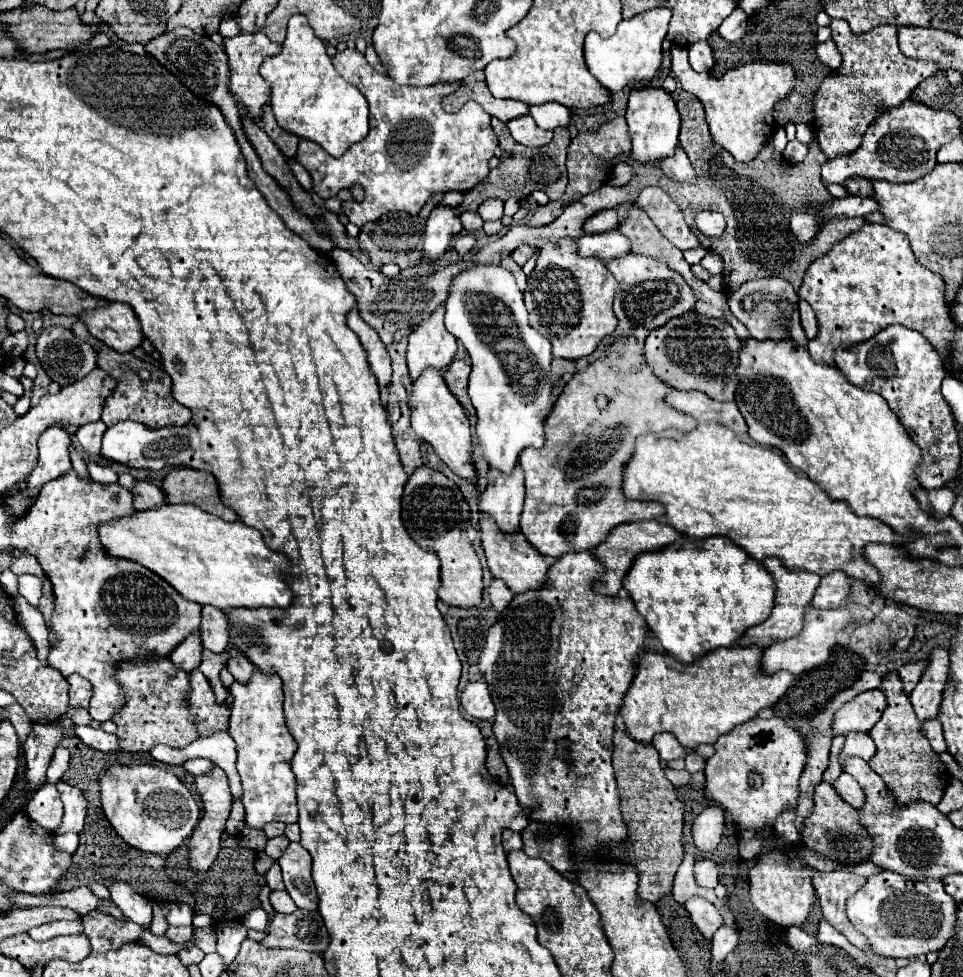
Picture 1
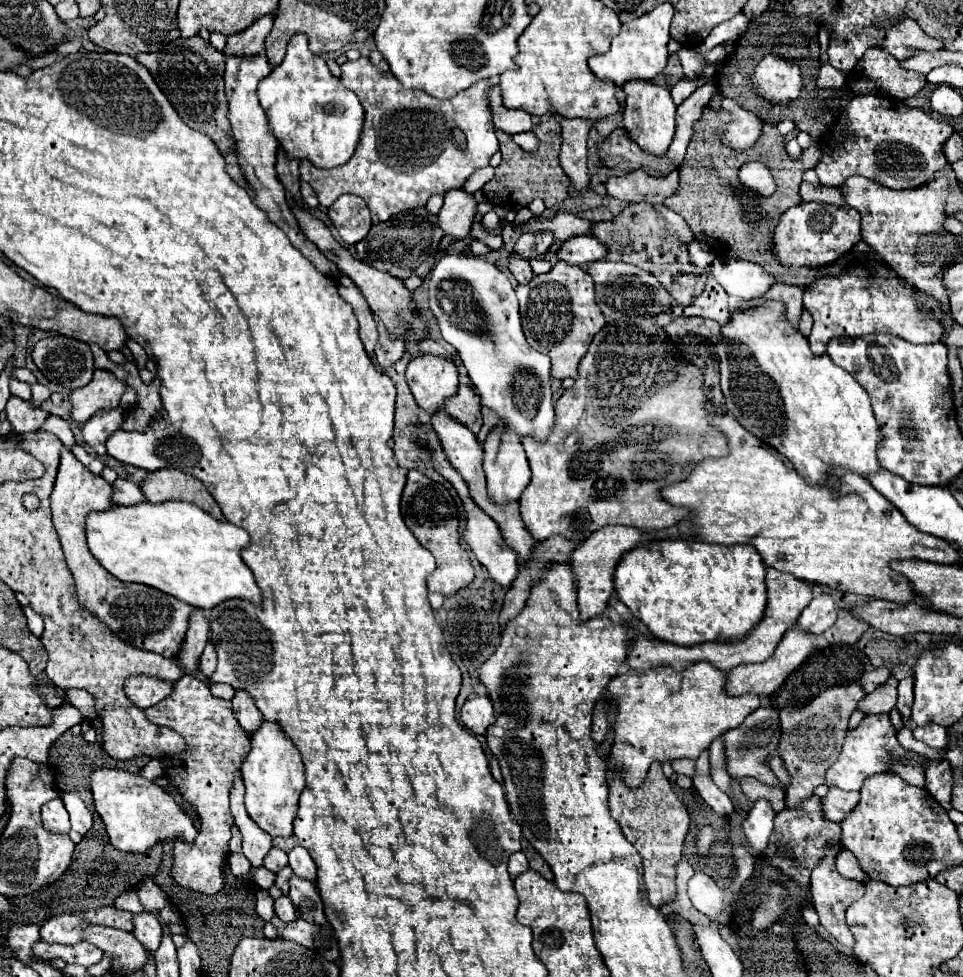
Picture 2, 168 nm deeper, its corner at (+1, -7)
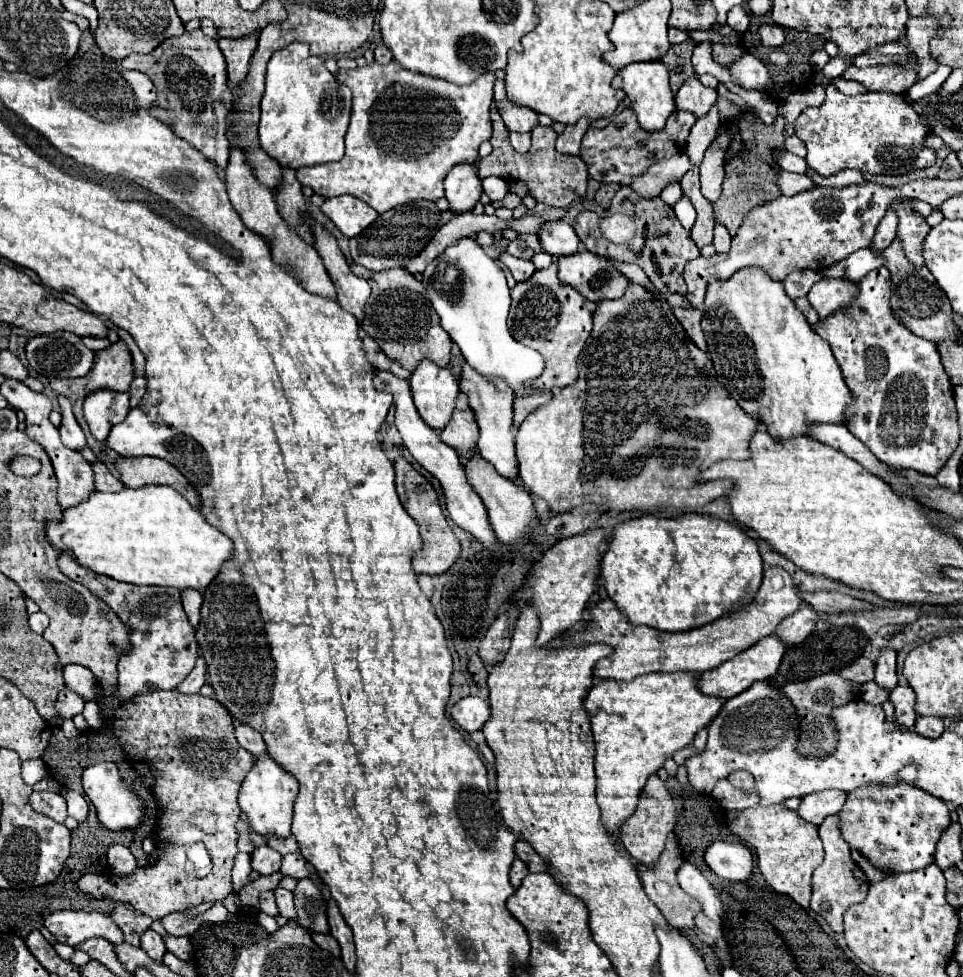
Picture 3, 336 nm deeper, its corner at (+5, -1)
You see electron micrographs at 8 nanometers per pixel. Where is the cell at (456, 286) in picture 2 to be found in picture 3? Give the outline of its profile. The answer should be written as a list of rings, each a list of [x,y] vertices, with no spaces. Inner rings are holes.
[[[460,239],[460,243],[450,245],[442,255],[442,261],[448,265],[428,265],[424,269],[422,283],[428,291],[432,309],[440,317],[442,329],[450,335],[450,339],[458,345],[464,361],[476,369],[486,379],[504,379],[506,385],[518,393],[518,389],[526,389],[528,381],[534,381],[544,371],[544,357],[530,347],[518,343],[508,331],[508,311],[510,311],[510,291],[506,285],[504,271],[484,253],[484,249],[474,239]]]

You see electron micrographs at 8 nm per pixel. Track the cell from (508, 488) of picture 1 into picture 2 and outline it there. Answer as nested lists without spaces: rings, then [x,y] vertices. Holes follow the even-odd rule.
[[[494,427],[486,441],[484,441],[484,471],[488,479],[488,493],[498,505],[506,505],[508,501],[518,501],[524,487],[530,483],[530,467],[524,453],[524,447],[520,443],[518,435],[512,435],[510,431],[504,431],[500,427]]]

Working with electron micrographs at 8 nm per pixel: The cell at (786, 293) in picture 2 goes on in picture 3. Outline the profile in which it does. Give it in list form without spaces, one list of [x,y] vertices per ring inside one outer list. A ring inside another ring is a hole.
[[[806,269],[806,271],[794,271],[790,273],[782,285],[784,285],[784,291],[790,299],[796,299],[796,297],[802,297],[808,293],[808,289],[822,279],[822,273],[820,271],[812,271],[812,269]]]

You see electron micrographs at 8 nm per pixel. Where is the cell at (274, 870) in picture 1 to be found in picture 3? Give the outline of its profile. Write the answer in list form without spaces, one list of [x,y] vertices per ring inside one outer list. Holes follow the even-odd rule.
[[[290,853],[282,859],[282,867],[280,867],[280,873],[282,875],[288,875],[288,877],[294,877],[294,879],[302,879],[302,877],[308,877],[310,871],[302,859],[300,853]]]

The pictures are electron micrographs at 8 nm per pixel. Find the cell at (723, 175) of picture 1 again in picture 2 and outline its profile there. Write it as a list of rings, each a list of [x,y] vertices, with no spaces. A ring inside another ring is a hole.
[[[710,107],[704,109],[702,119],[694,125],[694,135],[688,145],[684,163],[678,169],[680,187],[672,197],[664,201],[664,205],[682,215],[690,225],[694,237],[698,241],[706,241],[716,255],[720,253],[722,257],[736,257],[760,263],[770,275],[782,277],[790,285],[806,287],[818,279],[816,269],[790,269],[780,265],[772,257],[770,239],[780,215],[800,203],[798,187],[802,183],[802,175],[806,169],[812,169],[820,161],[820,149],[814,143],[810,149],[802,151],[798,159],[792,159],[786,153],[784,137],[778,133],[776,125],[762,123],[760,139],[752,147],[748,147],[748,151],[736,151],[720,143],[720,131],[724,131],[728,123],[732,123],[732,115],[728,111],[714,111]],[[746,161],[760,161],[770,169],[776,181],[776,193],[772,197],[758,197],[740,185],[738,171]]]

